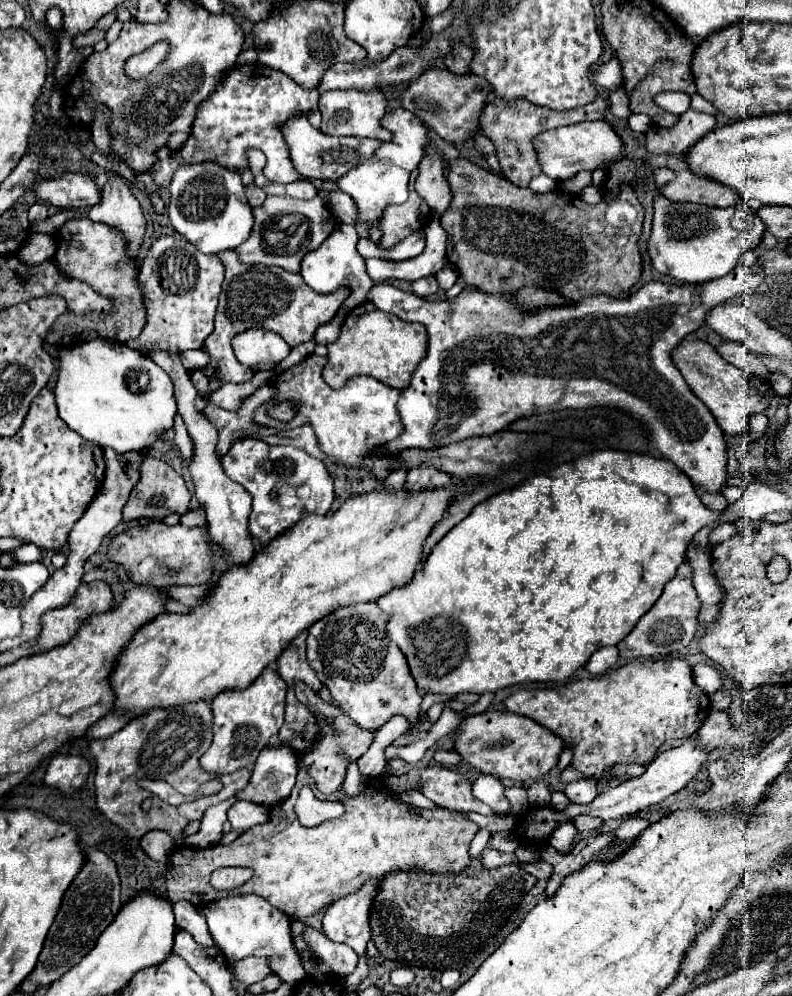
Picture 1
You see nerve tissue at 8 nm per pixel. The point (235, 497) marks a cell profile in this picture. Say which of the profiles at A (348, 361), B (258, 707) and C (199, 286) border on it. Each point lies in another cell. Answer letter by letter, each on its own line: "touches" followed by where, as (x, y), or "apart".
A: apart
B: apart
C: touches (163, 349)

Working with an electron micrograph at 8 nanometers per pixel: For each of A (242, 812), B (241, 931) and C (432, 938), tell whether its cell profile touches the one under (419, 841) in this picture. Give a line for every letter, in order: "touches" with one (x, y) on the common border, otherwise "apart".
A: touches (259, 823)
B: touches (256, 895)
C: touches (428, 871)

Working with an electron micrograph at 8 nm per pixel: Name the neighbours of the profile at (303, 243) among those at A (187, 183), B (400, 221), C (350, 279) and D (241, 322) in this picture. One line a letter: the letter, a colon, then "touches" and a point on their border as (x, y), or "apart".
A: touches (250, 232)
B: apart
C: touches (317, 247)
D: touches (264, 264)

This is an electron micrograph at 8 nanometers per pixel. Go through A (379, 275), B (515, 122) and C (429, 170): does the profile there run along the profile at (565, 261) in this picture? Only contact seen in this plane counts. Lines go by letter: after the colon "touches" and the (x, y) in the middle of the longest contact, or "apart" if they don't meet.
A: touches (445, 240)
B: touches (514, 183)
C: touches (450, 191)

